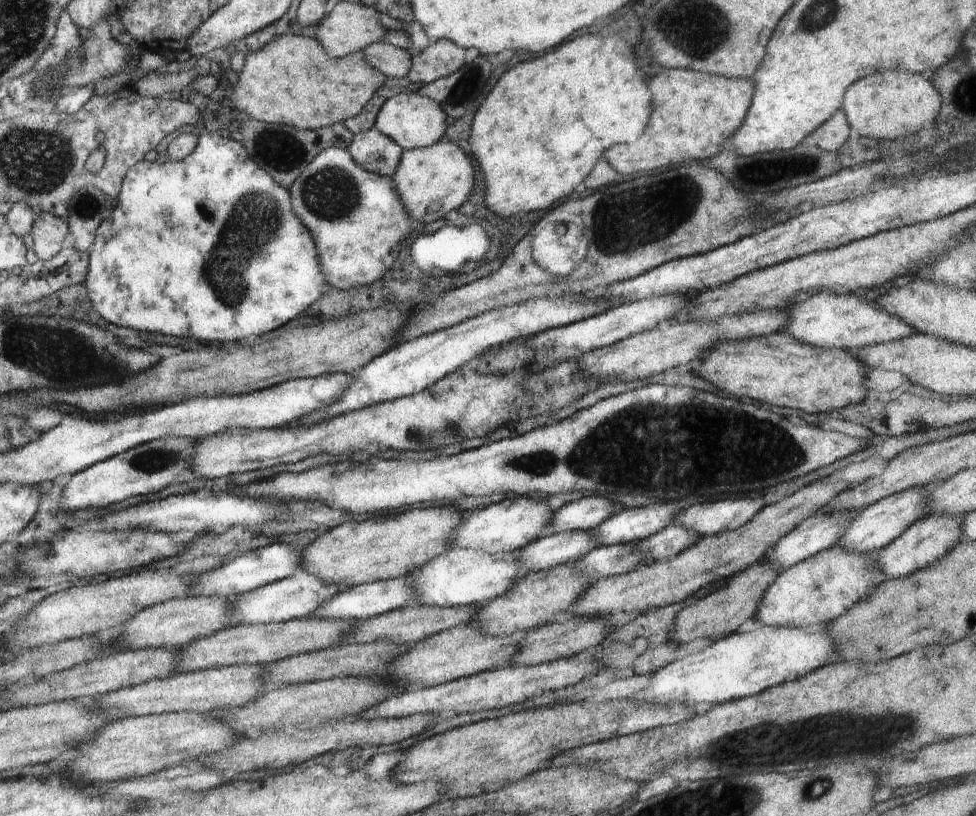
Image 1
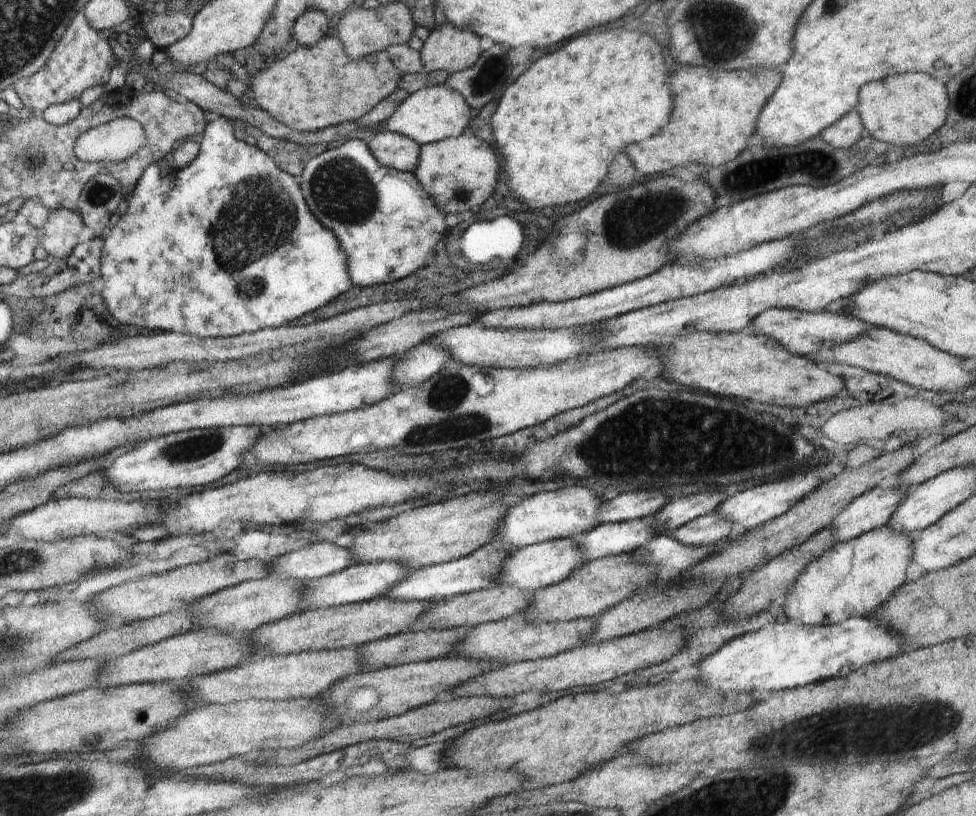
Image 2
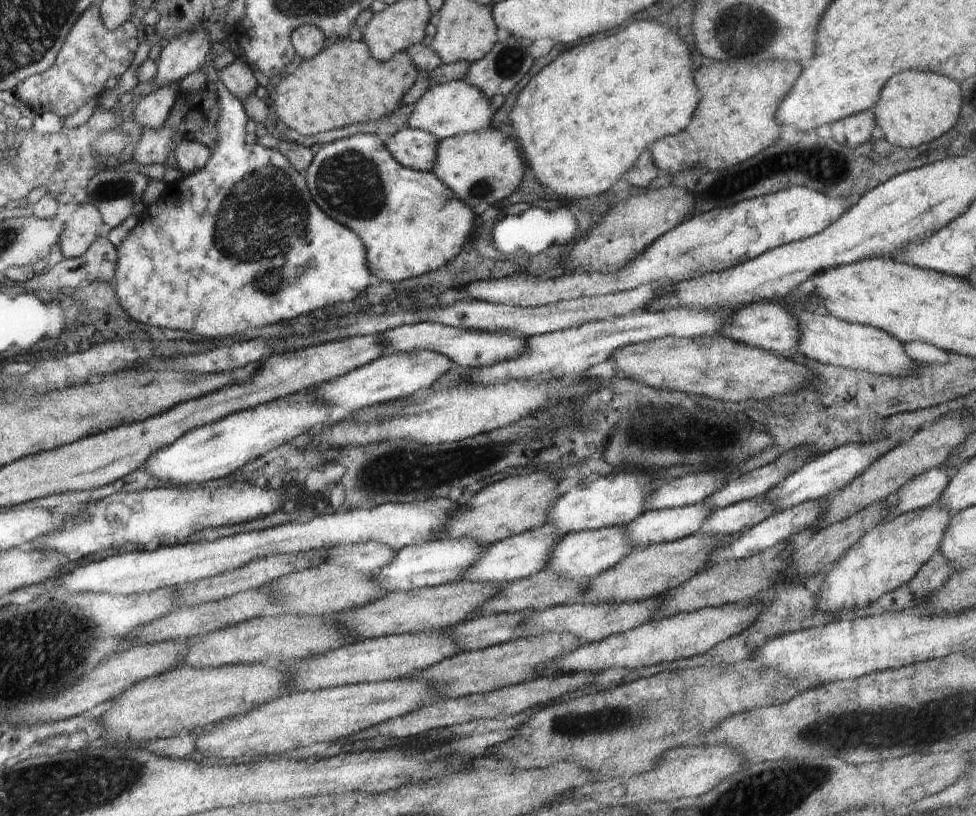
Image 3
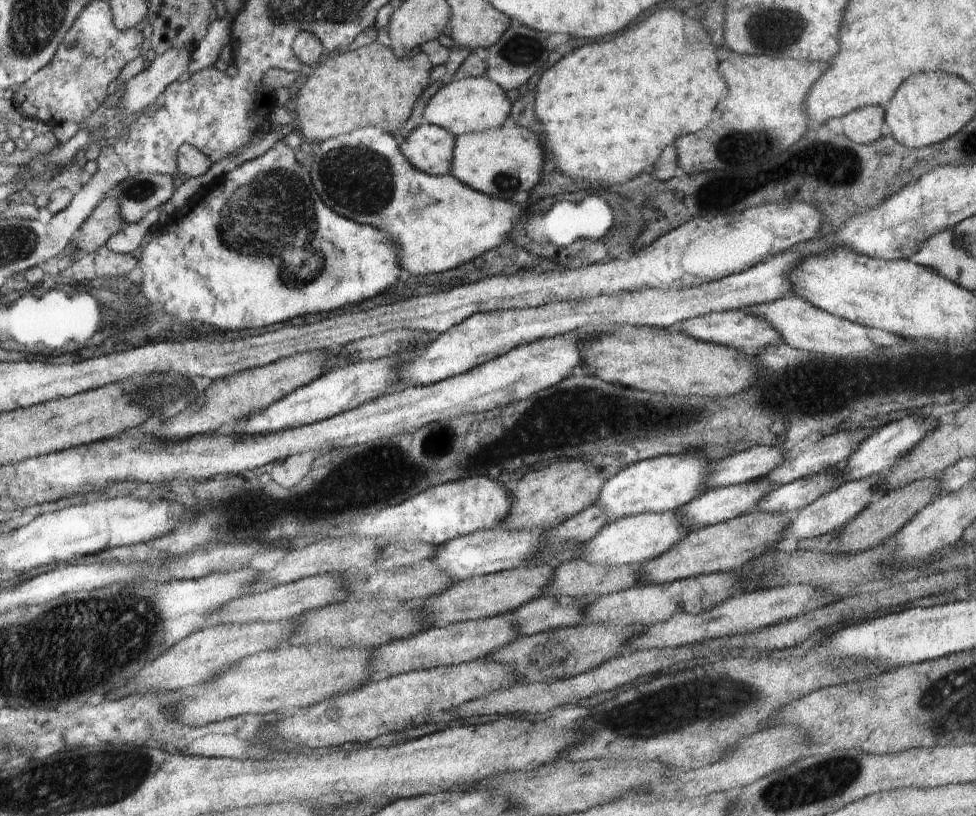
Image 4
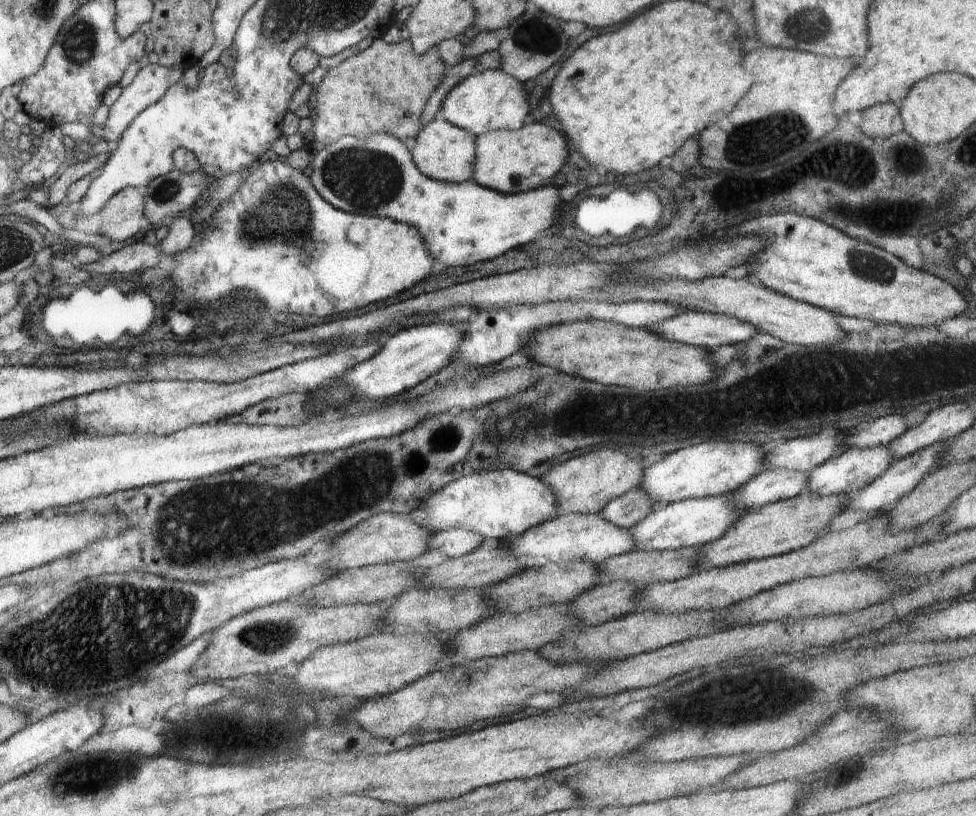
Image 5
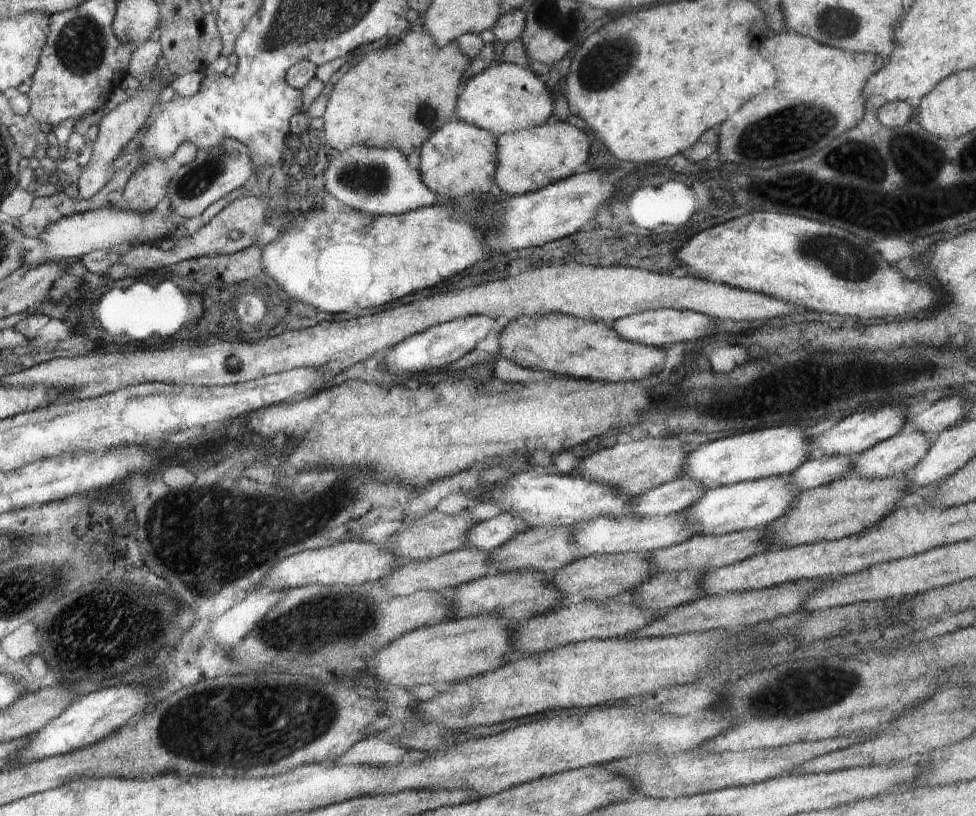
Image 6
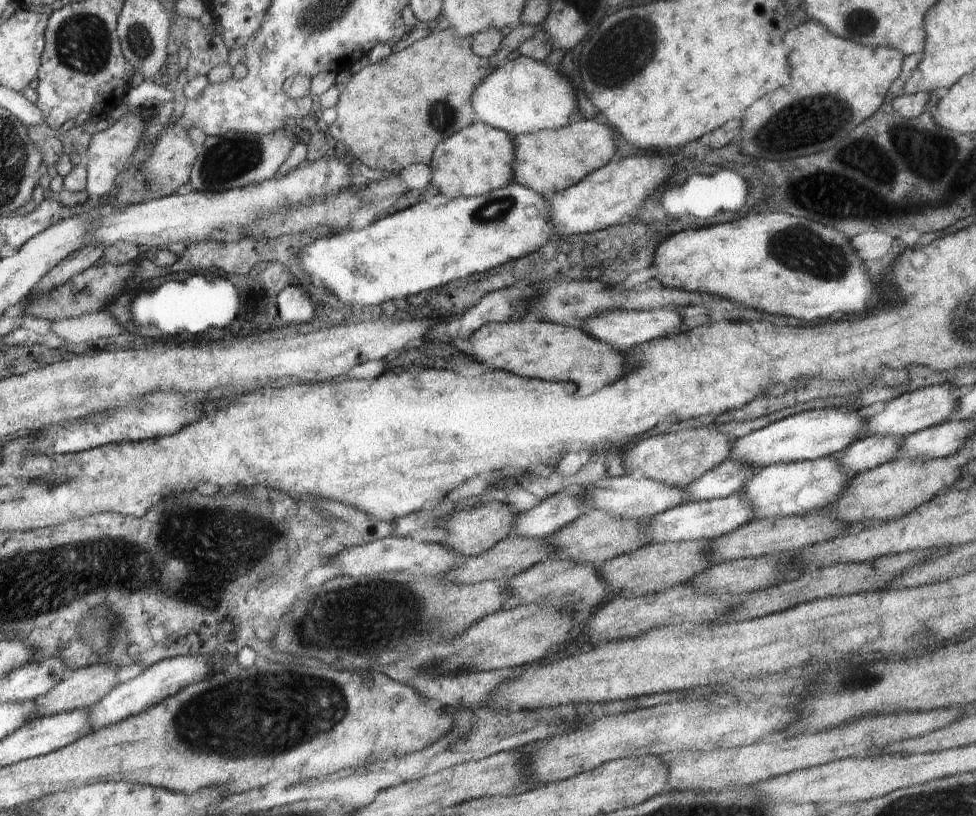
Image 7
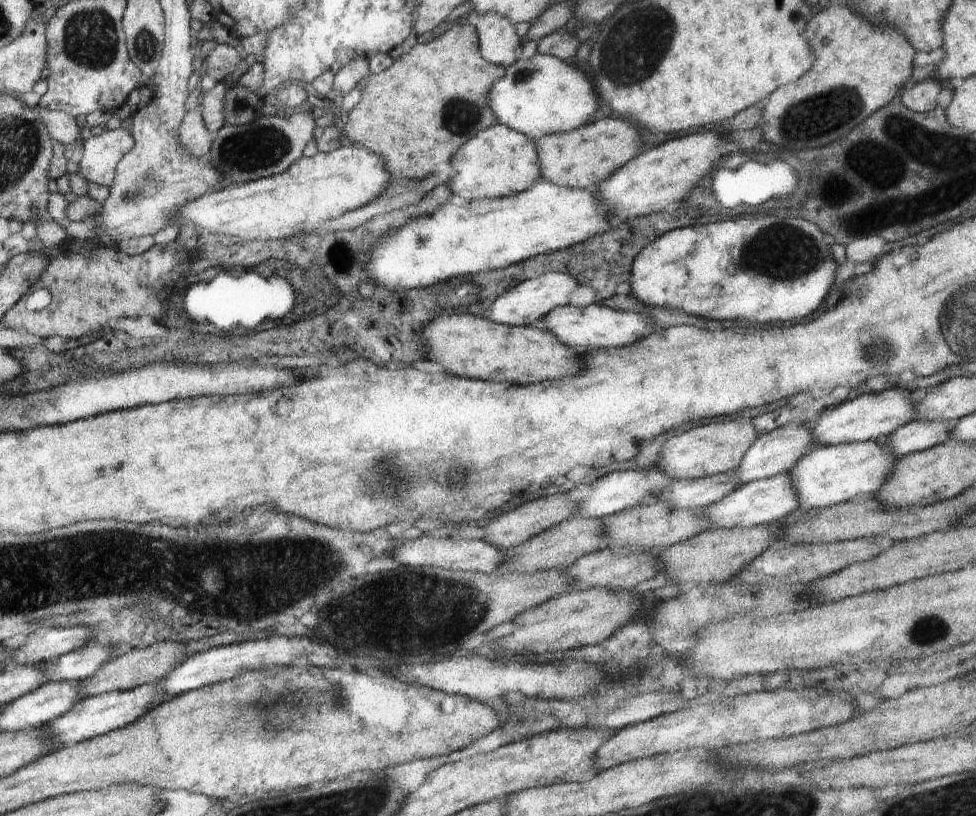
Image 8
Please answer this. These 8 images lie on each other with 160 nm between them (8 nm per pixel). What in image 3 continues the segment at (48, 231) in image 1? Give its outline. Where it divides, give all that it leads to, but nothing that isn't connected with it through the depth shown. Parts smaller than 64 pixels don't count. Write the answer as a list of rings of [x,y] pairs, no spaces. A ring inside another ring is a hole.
[[[89,202],[78,205],[76,209],[66,214],[65,231],[61,235],[62,242],[58,249],[64,259],[82,256],[89,250],[90,244],[96,240],[102,222],[102,214],[96,206]]]

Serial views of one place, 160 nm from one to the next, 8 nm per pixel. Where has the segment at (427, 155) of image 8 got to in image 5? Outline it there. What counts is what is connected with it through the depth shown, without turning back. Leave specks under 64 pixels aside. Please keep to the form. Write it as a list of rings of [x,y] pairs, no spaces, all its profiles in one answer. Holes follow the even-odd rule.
[[[374,39],[370,48],[344,60],[336,68],[325,68],[326,76],[313,90],[311,99],[311,139],[316,147],[332,144],[342,136],[367,138],[384,132],[403,143],[415,139],[423,128],[422,110],[445,74],[445,66],[436,47],[425,54],[414,54],[410,39],[388,44]]]

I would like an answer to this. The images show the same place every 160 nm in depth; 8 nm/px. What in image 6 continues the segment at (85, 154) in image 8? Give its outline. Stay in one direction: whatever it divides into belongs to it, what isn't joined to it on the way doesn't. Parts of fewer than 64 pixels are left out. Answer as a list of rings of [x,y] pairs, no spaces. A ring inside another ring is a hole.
[[[141,86],[136,92],[128,91],[127,95],[129,97],[126,101],[114,107],[114,110],[108,111],[108,114],[100,121],[98,136],[93,142],[92,155],[76,182],[80,199],[92,198],[110,180],[110,174],[116,172],[116,170],[112,170],[116,156],[138,134],[138,130],[146,124],[148,116],[151,116],[150,112],[152,112],[152,102],[156,98],[156,90],[150,90],[150,88],[146,90]]]

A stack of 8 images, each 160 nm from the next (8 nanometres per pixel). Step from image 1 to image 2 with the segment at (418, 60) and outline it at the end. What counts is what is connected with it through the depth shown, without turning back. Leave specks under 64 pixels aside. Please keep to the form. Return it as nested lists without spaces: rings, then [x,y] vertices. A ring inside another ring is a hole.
[[[446,23],[434,28],[419,51],[422,72],[442,70],[450,74],[471,68],[482,53],[480,39],[470,28],[454,28]]]

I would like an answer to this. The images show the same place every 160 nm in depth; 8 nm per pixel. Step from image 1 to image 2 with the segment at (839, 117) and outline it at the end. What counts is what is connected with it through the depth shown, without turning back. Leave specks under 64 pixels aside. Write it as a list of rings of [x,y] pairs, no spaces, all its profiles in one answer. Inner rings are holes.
[[[850,110],[846,112],[840,120],[828,126],[819,135],[828,146],[836,149],[849,149],[853,144],[858,142],[864,134],[864,126],[858,116],[858,111]]]

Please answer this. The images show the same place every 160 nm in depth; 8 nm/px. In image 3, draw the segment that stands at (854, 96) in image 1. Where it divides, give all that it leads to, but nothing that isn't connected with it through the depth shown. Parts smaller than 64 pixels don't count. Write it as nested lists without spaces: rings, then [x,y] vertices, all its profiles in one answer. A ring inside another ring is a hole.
[[[906,70],[888,80],[888,86],[882,90],[882,96],[871,111],[874,113],[875,123],[883,131],[883,138],[889,144],[902,149],[912,146],[916,148],[946,134],[956,125],[960,112],[960,86],[946,76]]]

